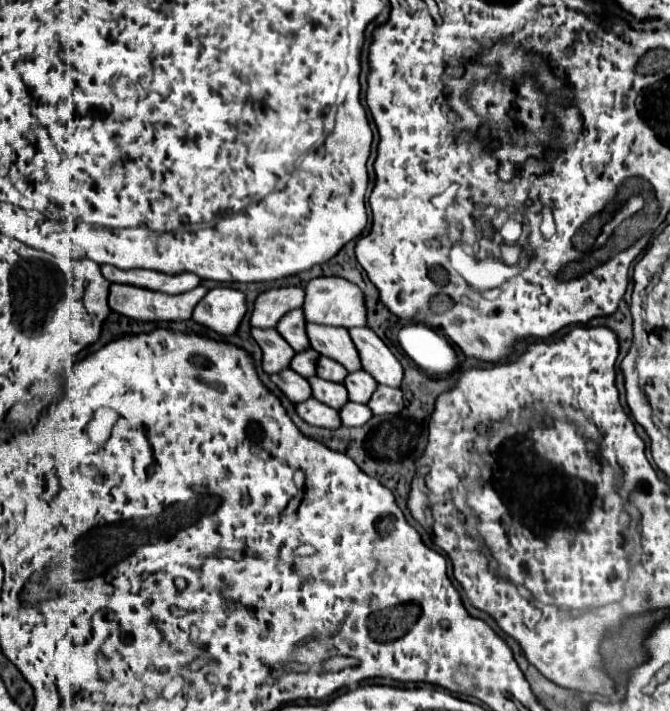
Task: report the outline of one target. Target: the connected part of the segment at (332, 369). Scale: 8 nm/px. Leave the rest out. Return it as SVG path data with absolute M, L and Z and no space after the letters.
M318 358L318 364L316 364L316 376L324 378L324 380L330 380L330 382L342 382L344 376L348 372L338 364L338 362L332 362L330 358Z

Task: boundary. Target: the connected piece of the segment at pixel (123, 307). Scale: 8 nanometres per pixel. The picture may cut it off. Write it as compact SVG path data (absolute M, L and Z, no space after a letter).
M112 284L108 302L110 302L110 308L114 312L118 312L126 318L132 318L132 320L140 320L140 322L180 322L180 320L188 320L192 316L192 310L204 298L206 292L208 290L204 286L196 286L190 292L168 296L168 294L162 294L162 292L152 292L152 290L144 290L144 288L136 288L136 286Z

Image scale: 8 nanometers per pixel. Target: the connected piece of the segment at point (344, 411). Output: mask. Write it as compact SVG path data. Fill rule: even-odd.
M346 402L338 414L342 426L364 426L364 422L372 418L370 408L366 404L356 404L356 402Z

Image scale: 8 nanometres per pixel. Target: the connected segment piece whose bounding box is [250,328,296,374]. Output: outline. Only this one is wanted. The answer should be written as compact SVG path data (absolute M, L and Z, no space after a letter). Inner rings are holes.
M250 328L250 336L262 348L262 370L266 374L276 374L290 366L296 352L288 346L288 342L280 342L280 334L276 334L274 328Z

